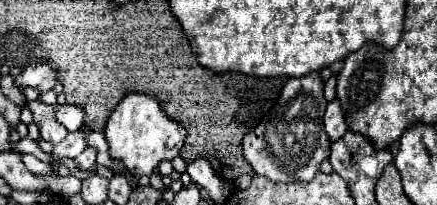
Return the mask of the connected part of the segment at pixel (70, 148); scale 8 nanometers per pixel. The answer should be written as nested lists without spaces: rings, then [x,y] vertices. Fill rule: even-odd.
[[[87,130],[69,132],[67,138],[65,138],[61,144],[53,146],[53,150],[51,150],[51,160],[53,160],[53,164],[63,162],[65,158],[75,158],[75,156],[79,156],[79,154],[85,150],[85,146],[87,146],[87,144],[85,144],[85,132],[87,132]]]

